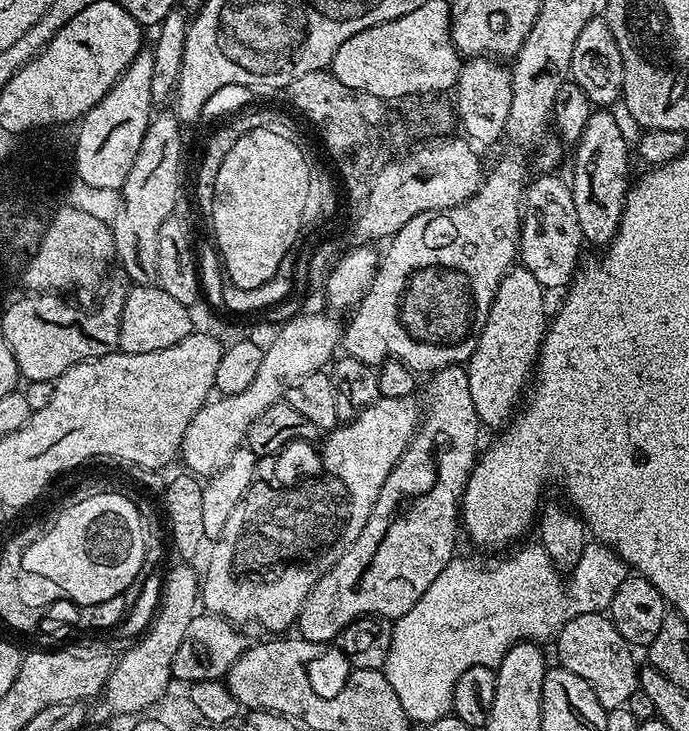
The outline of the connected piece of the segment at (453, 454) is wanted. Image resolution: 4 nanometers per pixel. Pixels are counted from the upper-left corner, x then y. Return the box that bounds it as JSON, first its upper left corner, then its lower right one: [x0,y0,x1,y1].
[298,367,482,646]

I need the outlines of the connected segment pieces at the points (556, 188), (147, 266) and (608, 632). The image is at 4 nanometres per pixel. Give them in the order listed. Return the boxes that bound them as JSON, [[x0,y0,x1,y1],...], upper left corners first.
[[519,174,585,290],[110,115,184,285],[554,612,640,710]]

